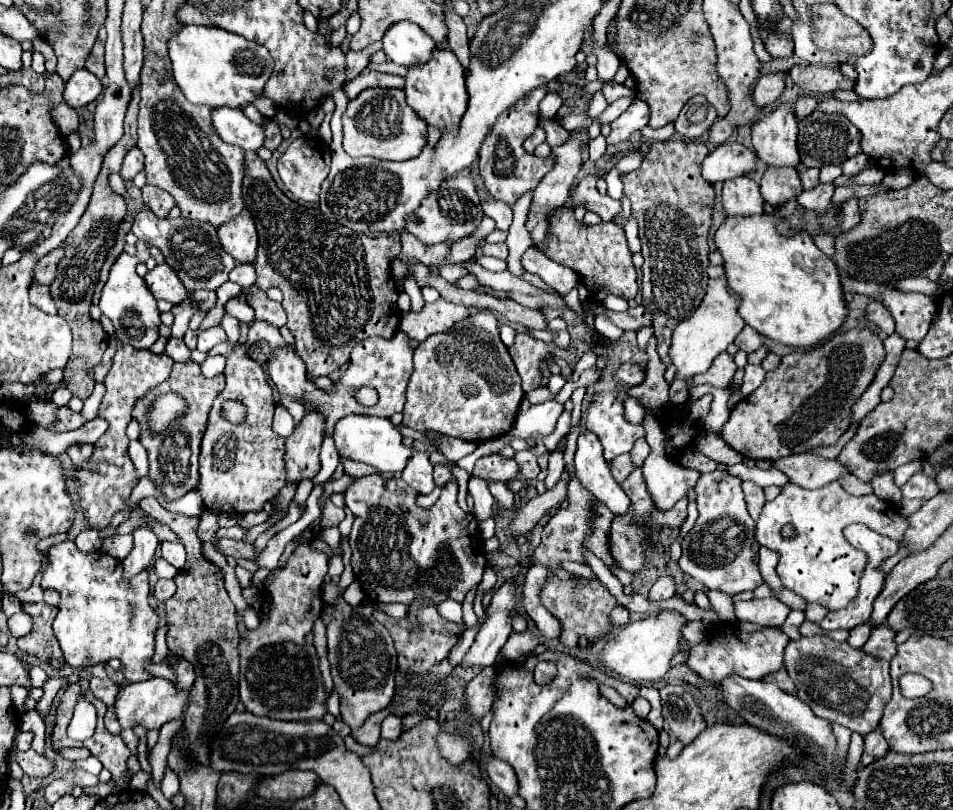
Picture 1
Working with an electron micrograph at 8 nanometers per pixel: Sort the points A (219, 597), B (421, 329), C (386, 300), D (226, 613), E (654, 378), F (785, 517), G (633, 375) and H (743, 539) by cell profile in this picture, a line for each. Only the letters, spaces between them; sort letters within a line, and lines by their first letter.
A D
B
C
E
F
G
H

